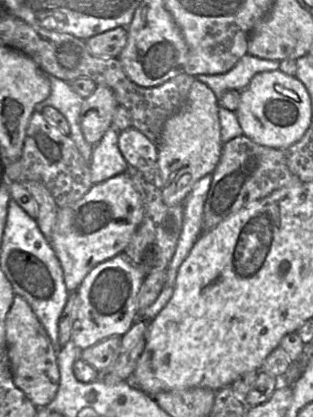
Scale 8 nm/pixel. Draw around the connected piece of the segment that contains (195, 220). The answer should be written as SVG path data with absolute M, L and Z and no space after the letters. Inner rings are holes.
M213 173L201 178L182 203L184 207L183 227L175 253L166 269L167 279L164 286L174 286L180 265L202 234L203 208L212 182L212 175Z

